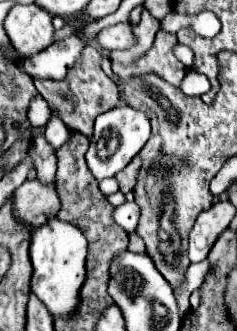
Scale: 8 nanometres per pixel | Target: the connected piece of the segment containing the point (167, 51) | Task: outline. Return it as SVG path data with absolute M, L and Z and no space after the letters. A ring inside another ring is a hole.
M159 30L155 36L155 42L151 50L137 60L133 66L121 66L113 64L113 72L121 76L121 80L129 80L131 76L143 76L143 74L157 74L163 80L167 80L173 86L179 86L183 76L187 74L187 68L175 58L173 48L177 44L177 36L169 34L165 30Z

